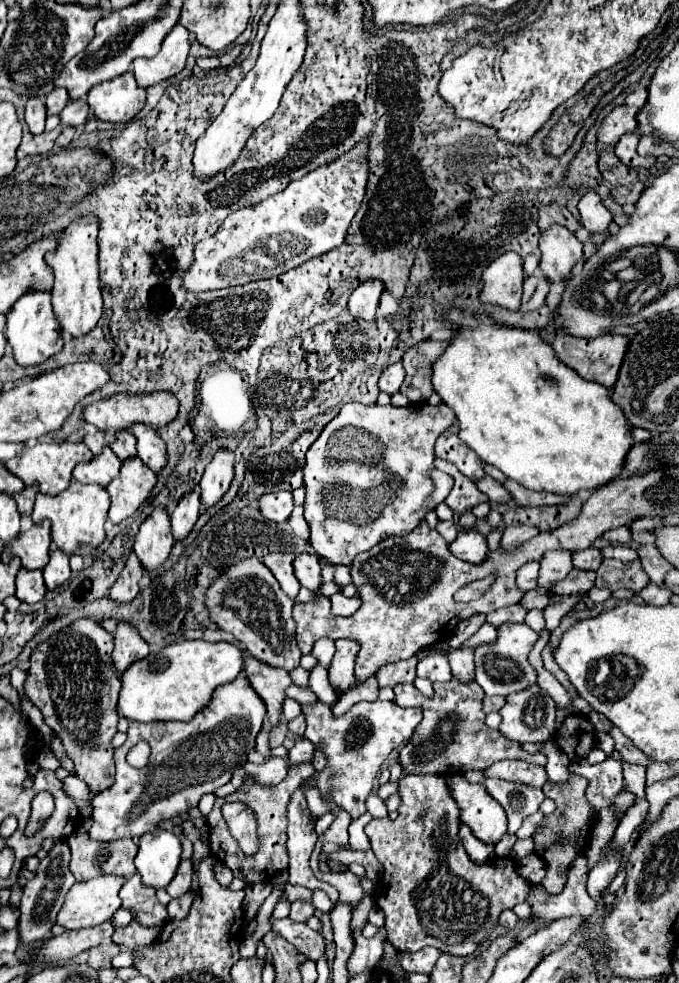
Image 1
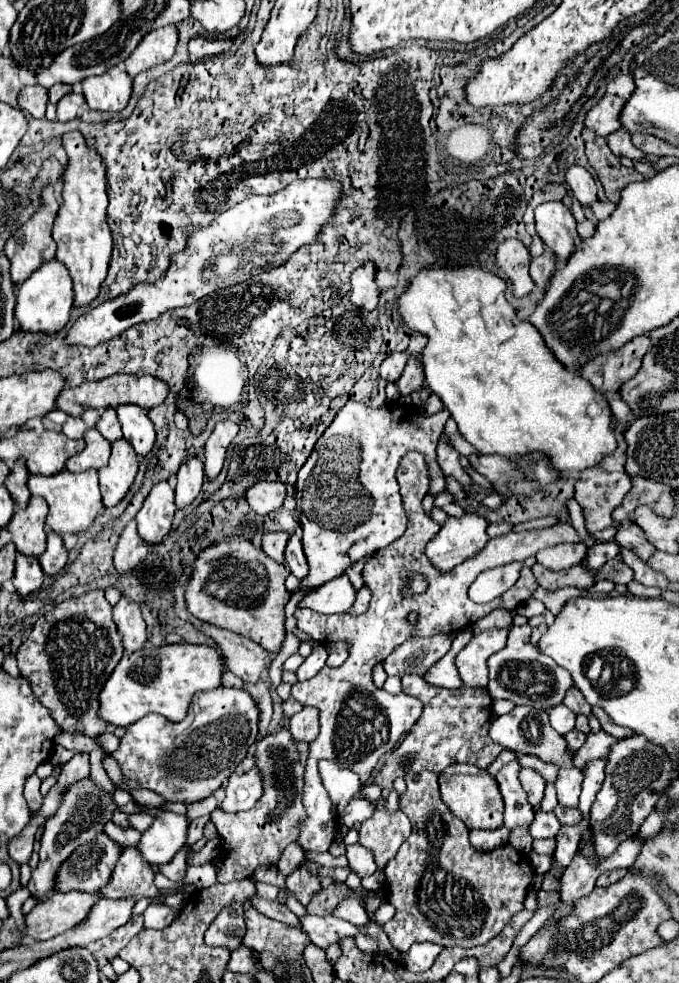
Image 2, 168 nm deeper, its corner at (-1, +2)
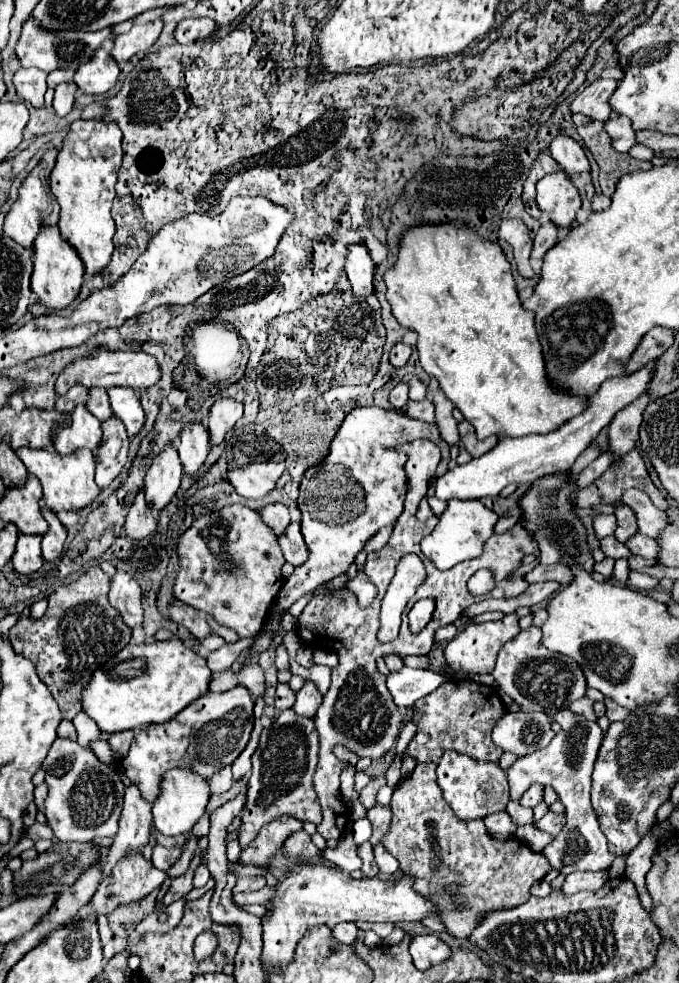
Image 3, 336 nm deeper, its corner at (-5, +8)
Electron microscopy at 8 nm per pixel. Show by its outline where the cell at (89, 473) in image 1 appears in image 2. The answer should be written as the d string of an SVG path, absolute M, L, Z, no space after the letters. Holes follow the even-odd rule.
M87 429L83 435L83 441L85 441L85 449L81 453L73 455L71 459L67 459L65 467L73 473L85 471L89 467L93 467L93 469L105 467L105 463L109 459L109 441L105 441L97 429Z

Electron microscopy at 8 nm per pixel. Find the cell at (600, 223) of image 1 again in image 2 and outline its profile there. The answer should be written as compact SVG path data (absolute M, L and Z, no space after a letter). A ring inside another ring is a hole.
M581 165L565 167L565 181L571 187L573 195L581 201L581 205L593 205L597 201L597 187L591 173Z

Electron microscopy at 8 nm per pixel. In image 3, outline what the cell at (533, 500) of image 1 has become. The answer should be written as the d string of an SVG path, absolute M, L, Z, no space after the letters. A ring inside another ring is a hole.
M463 421L459 423L459 435L461 435L461 445L473 455L473 457L481 457L485 455L489 449L493 449L493 445L497 445L497 437L487 437L483 441L479 441L475 437L475 429L471 423Z

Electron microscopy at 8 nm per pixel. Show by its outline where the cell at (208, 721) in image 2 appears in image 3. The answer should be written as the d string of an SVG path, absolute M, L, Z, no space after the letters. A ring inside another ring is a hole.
M237 685L223 693L205 693L203 697L189 703L177 717L161 725L145 725L135 733L127 757L121 765L133 785L139 787L145 801L155 801L161 795L161 781L169 769L183 767L193 769L201 777L211 777L223 767L231 765L245 749L249 735L253 731L253 697L251 693Z

